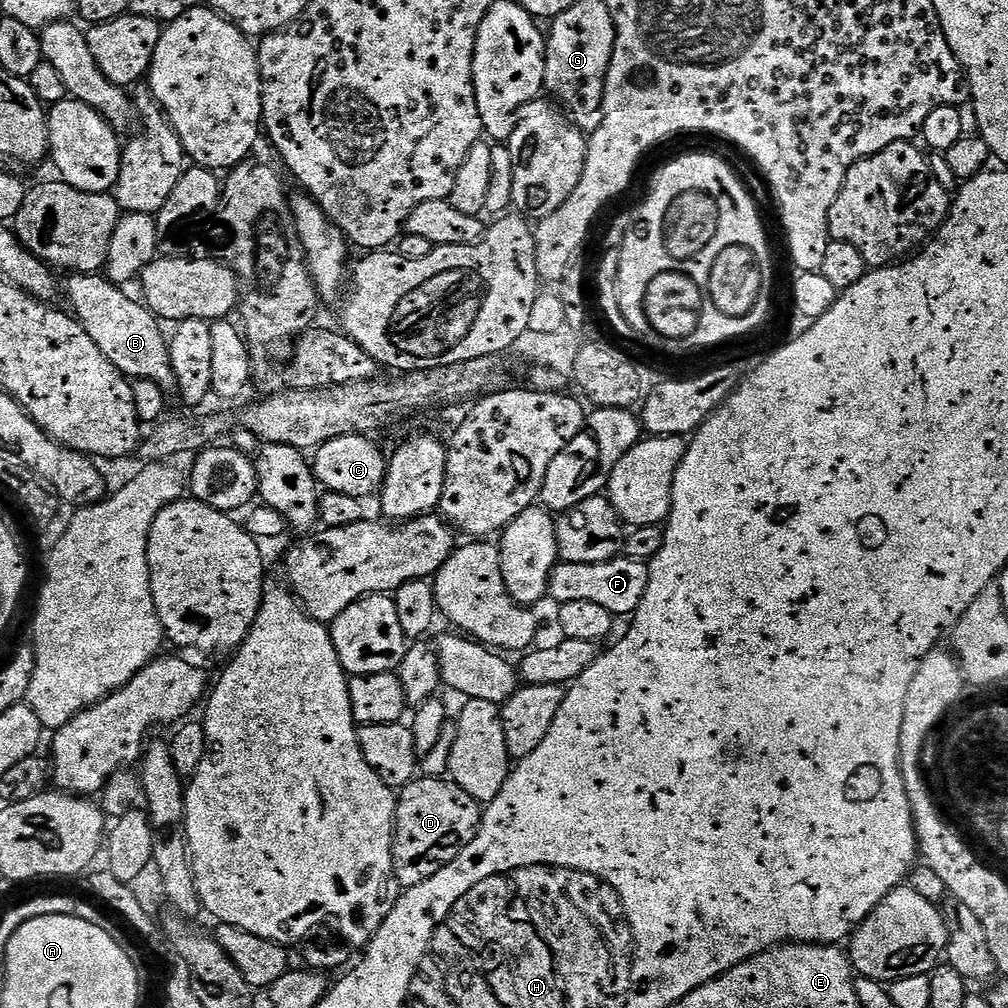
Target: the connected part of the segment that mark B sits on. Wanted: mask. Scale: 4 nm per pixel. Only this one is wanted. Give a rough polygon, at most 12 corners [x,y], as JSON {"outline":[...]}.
{"outline":[[72,274],[71,311],[132,380],[176,392],[161,321],[104,274]]}

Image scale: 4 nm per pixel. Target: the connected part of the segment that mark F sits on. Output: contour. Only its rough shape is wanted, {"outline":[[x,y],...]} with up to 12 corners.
{"outline":[[557,563],[548,596],[557,605],[595,602],[631,617],[648,585],[648,564]]}

